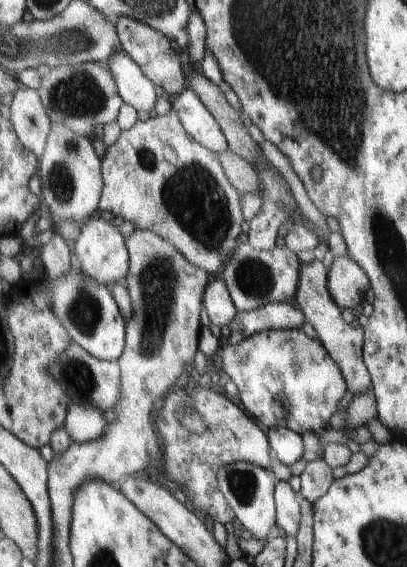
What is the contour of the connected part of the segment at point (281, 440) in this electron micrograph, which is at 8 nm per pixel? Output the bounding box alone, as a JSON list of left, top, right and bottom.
[267,427,303,468]

